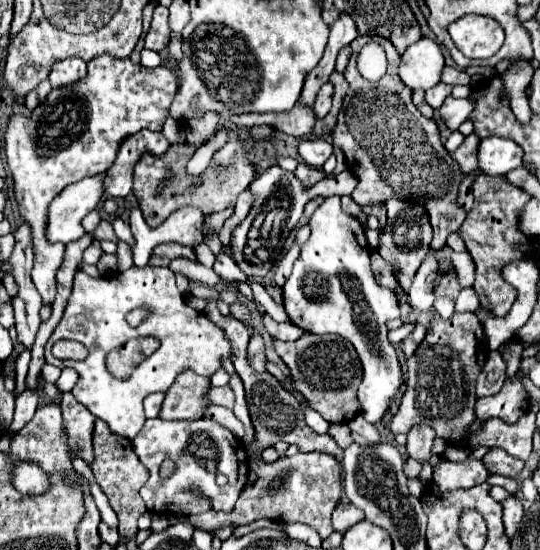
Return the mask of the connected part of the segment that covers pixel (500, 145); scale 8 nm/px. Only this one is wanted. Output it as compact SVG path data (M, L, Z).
M489 136L479 142L477 160L481 172L489 176L505 176L509 170L523 164L523 150L509 138Z

